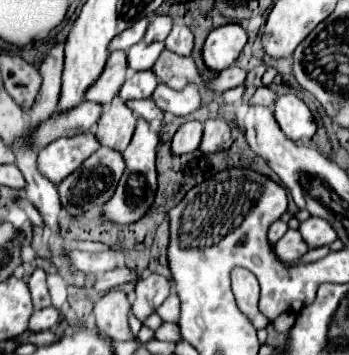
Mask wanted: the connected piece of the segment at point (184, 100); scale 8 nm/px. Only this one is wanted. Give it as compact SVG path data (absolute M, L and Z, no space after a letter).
M158 82L156 90L152 94L152 100L156 102L156 106L168 110L168 114L186 116L200 106L200 92L194 84L188 84L182 90L174 90L174 88L166 86L164 82Z

